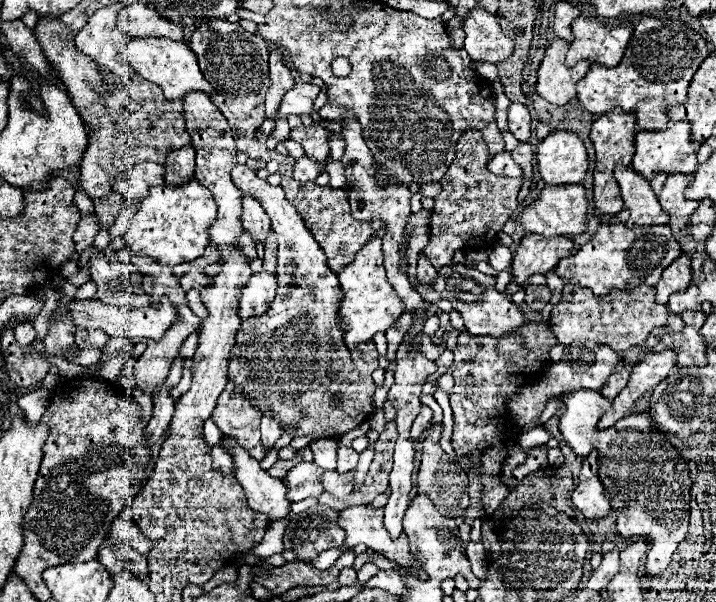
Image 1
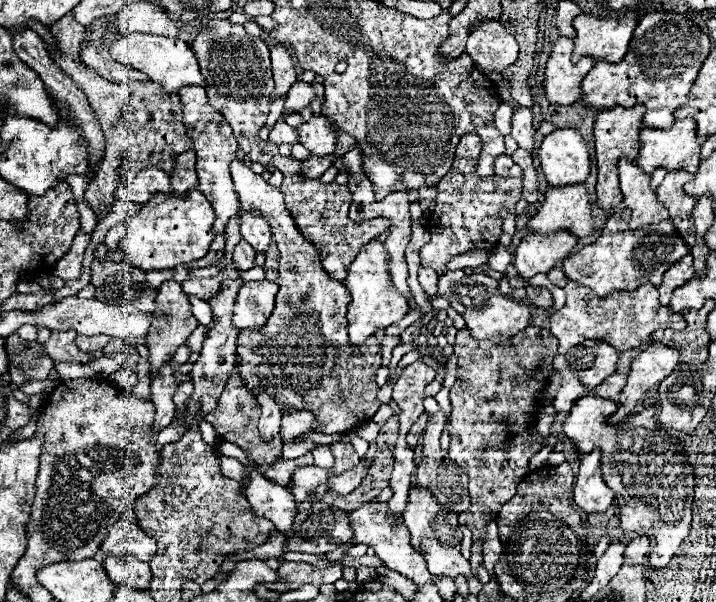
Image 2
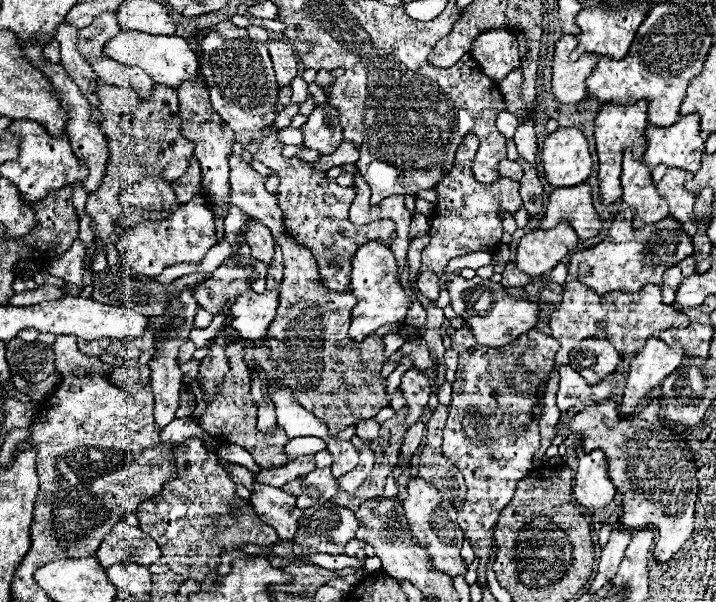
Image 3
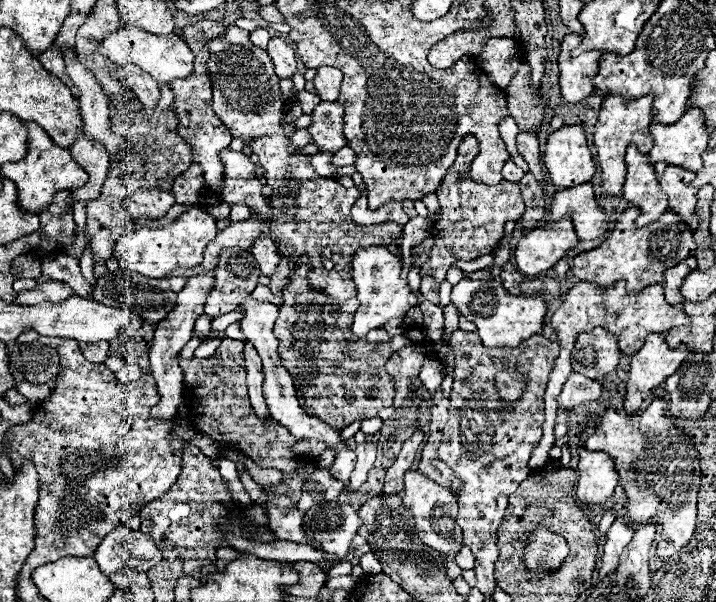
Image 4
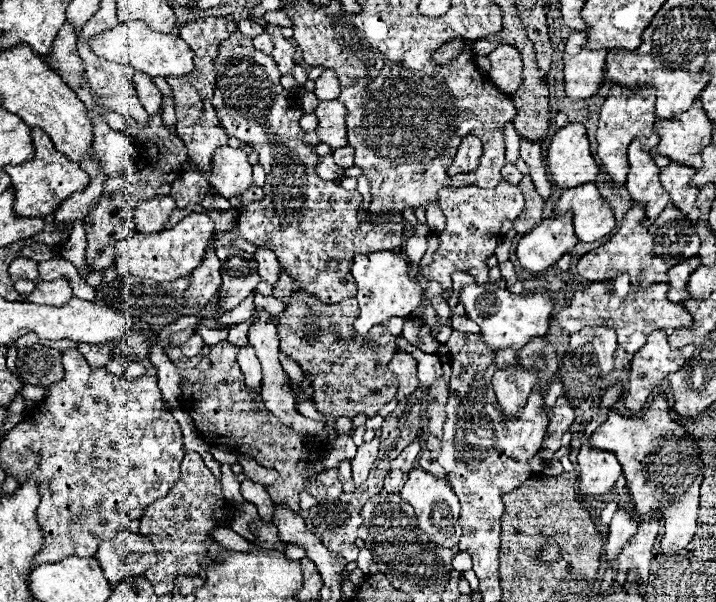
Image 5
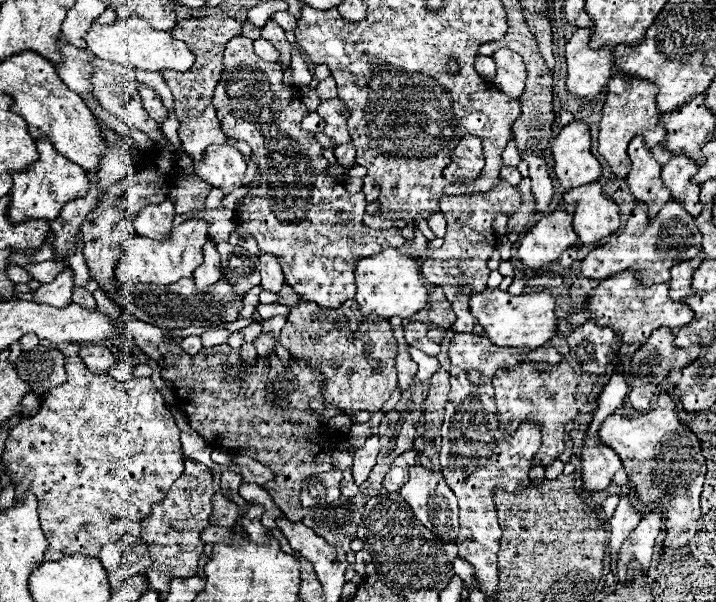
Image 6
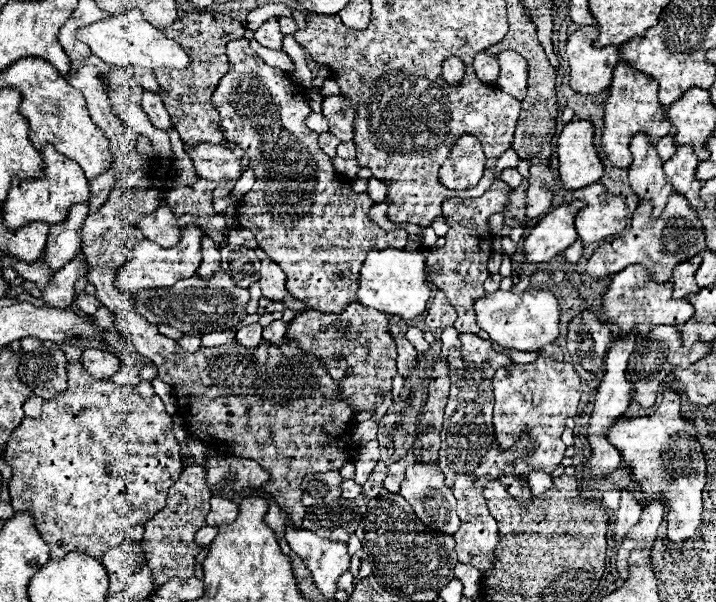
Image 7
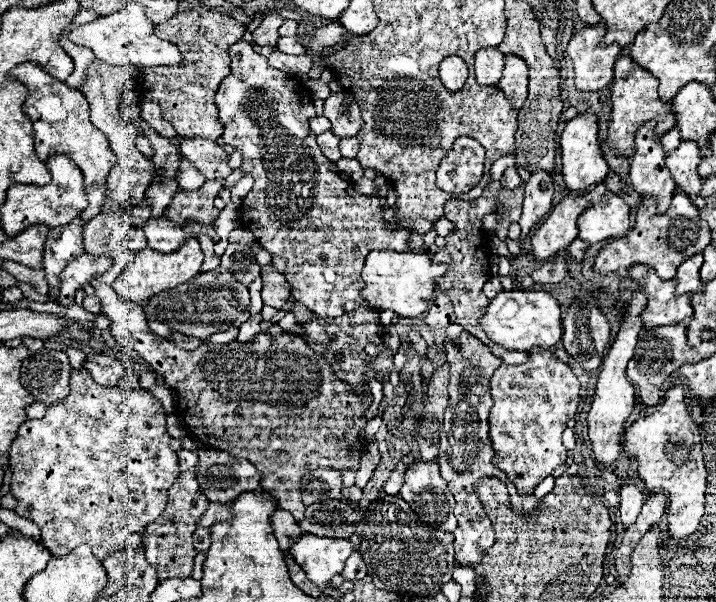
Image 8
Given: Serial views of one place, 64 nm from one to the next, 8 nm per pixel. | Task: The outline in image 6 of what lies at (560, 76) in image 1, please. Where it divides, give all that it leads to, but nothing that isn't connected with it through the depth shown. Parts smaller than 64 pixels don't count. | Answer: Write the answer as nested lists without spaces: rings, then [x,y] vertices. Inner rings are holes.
[[[580,28],[572,34],[566,44],[568,62],[568,90],[576,96],[588,98],[600,94],[608,80],[612,78],[612,48],[604,46],[600,50],[588,48],[592,36],[590,28]]]

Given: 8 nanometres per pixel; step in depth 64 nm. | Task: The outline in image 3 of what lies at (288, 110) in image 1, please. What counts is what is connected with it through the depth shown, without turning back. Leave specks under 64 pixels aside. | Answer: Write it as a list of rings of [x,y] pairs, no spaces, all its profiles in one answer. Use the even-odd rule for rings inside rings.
[[[296,76],[292,80],[292,102],[296,104],[302,104],[306,98],[308,98],[308,84],[302,80],[302,76]]]

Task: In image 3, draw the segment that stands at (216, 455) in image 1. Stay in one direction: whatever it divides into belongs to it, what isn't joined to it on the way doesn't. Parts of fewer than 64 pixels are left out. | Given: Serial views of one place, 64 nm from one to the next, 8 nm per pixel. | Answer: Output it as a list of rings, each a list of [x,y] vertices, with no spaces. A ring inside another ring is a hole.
[[[232,464],[232,474],[230,474],[230,478],[236,482],[236,484],[242,484],[242,486],[246,486],[250,492],[254,490],[254,474],[248,470],[248,468],[244,468],[244,466],[238,466],[238,464]]]

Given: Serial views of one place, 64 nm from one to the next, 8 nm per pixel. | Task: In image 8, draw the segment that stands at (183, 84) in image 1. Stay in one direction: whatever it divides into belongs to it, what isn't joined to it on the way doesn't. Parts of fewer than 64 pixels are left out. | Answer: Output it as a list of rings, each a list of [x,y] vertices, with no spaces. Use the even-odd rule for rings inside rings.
[[[126,4],[126,8],[114,14],[100,16],[90,24],[82,24],[74,28],[68,34],[68,38],[74,44],[90,48],[98,60],[110,66],[132,64],[138,68],[148,68],[148,66],[180,66],[182,64],[180,50],[172,42],[160,40],[158,36],[154,36],[154,24],[146,18],[146,12],[140,4]]]

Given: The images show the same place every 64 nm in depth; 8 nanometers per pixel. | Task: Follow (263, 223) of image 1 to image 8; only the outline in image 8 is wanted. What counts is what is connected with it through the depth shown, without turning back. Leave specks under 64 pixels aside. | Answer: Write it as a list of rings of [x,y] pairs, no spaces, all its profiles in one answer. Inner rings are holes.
[[[266,266],[262,272],[262,300],[264,304],[282,310],[282,306],[290,300],[290,284],[284,280],[284,276],[280,276],[278,272],[272,270],[272,266]]]

